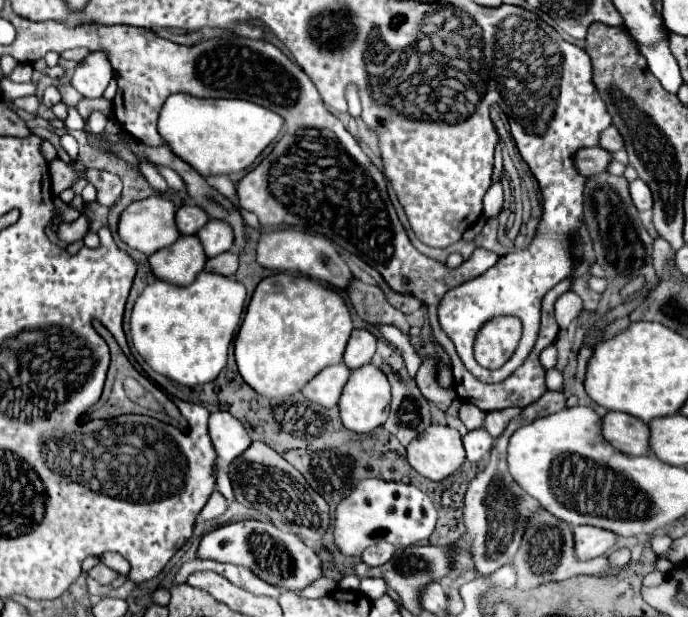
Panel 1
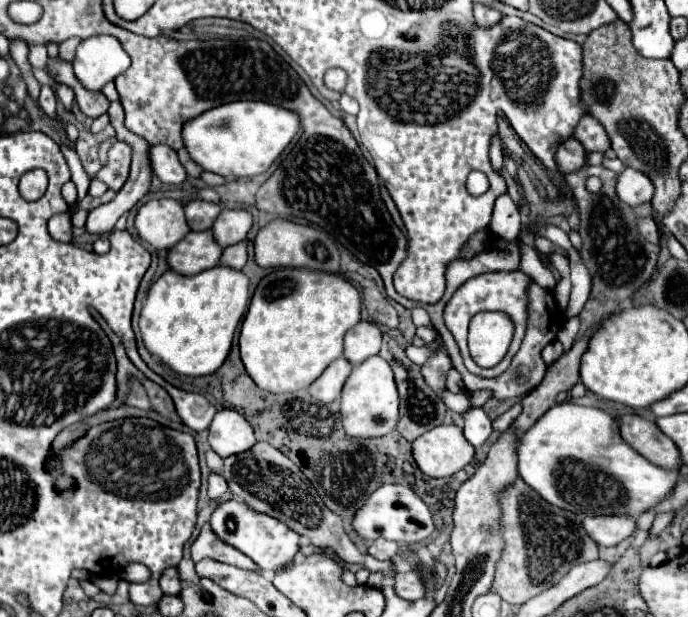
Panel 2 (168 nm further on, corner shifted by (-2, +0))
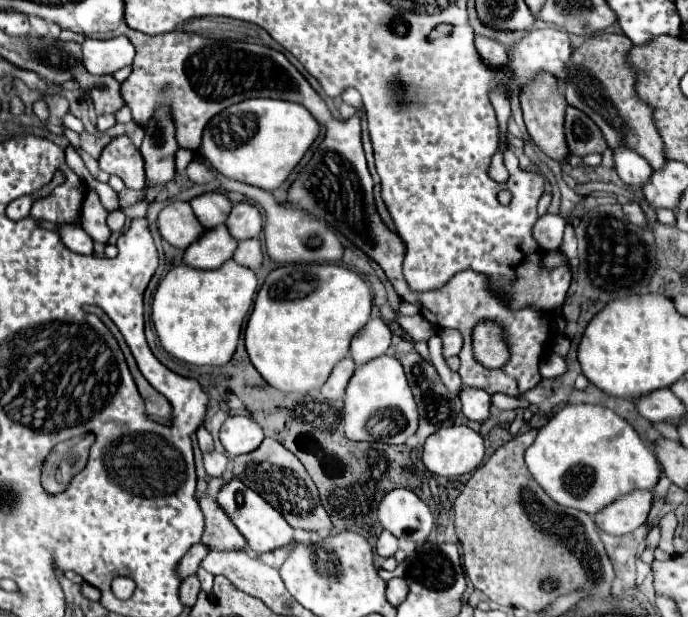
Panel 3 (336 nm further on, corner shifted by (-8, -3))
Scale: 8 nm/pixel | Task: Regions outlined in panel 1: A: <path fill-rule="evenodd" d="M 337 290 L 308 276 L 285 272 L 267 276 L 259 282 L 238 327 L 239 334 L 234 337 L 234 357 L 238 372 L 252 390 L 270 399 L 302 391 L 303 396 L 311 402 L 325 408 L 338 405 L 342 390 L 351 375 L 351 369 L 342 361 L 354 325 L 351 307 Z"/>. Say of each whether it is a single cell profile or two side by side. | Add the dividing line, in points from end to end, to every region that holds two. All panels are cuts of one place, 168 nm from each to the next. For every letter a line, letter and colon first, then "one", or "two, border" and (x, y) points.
A: two, border (341, 363), (337, 362), (323, 367), (302, 390)

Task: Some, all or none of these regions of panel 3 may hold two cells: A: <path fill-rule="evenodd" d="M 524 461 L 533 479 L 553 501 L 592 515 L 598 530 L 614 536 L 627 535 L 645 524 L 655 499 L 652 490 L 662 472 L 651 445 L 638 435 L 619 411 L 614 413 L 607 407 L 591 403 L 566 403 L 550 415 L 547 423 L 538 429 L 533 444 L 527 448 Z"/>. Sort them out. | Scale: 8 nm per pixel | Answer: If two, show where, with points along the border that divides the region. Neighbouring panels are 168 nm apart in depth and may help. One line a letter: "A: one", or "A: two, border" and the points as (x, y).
A: two, border (651, 490), (633, 489), (610, 502), (592, 516)

